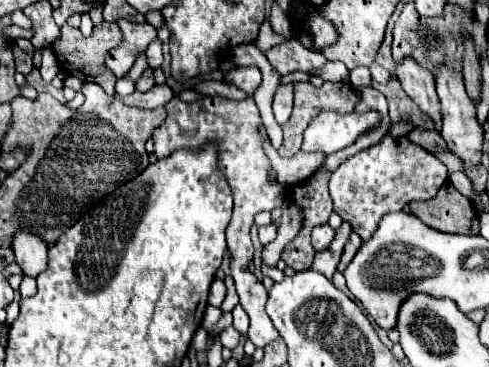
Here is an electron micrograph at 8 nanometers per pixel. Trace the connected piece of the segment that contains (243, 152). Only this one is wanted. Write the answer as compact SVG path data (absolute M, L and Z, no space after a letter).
M204 96L192 103L181 101L174 97L165 105L167 117L165 123L153 133L155 141L155 155L157 159L169 157L177 149L191 149L197 151L205 143L217 143L217 165L221 173L225 175L231 193L233 193L233 217L227 227L227 249L231 255L231 277L235 281L235 291L239 295L241 307L247 311L251 319L249 327L249 339L255 343L255 347L265 347L271 341L279 337L277 329L273 327L271 319L265 313L267 303L267 291L263 283L257 281L257 277L249 271L249 265L253 261L253 245L249 237L249 229L253 225L253 217L259 211L271 211L273 207L281 207L285 201L285 187L279 183L271 183L267 173L271 169L271 163L267 155L263 153L263 141L267 137L263 121L259 117L259 109L253 99L238 101L219 96Z

